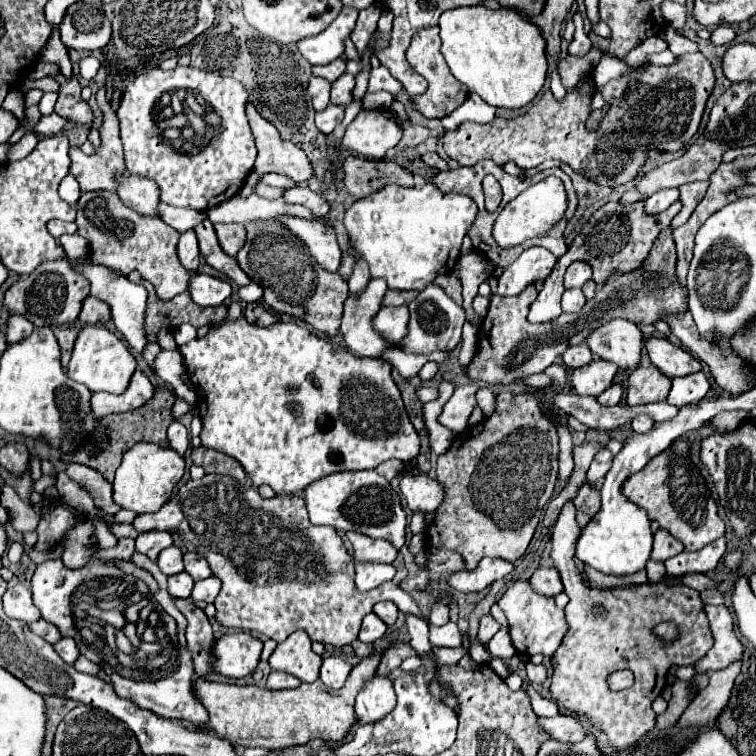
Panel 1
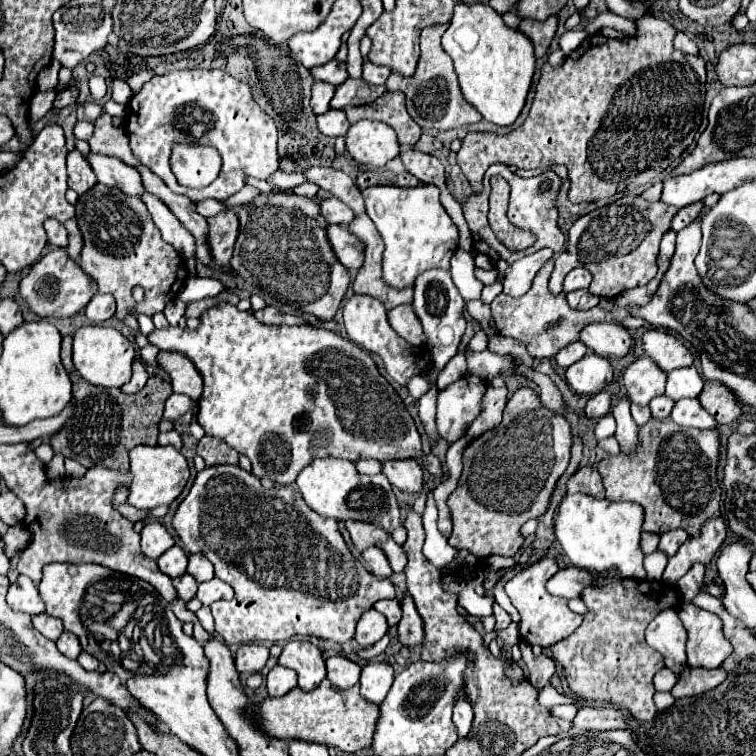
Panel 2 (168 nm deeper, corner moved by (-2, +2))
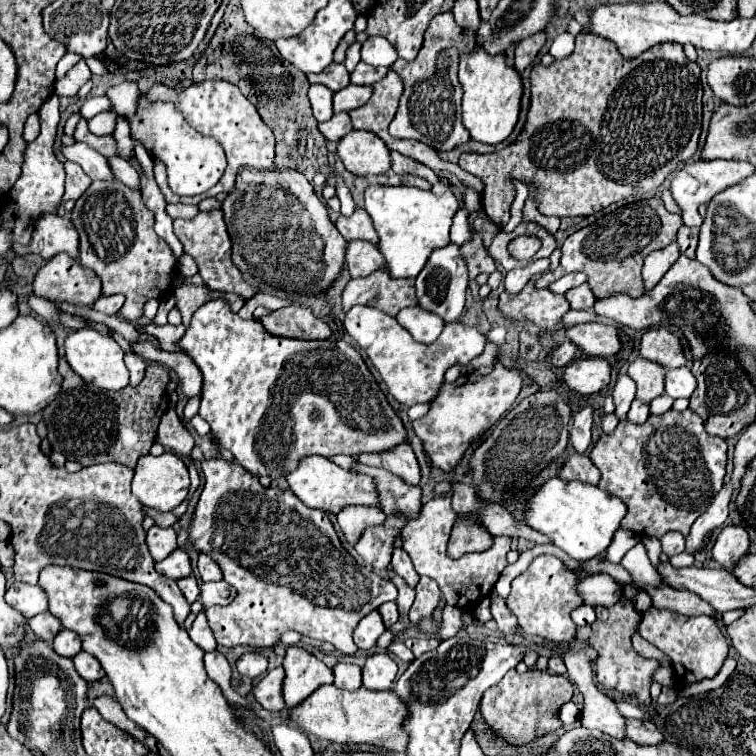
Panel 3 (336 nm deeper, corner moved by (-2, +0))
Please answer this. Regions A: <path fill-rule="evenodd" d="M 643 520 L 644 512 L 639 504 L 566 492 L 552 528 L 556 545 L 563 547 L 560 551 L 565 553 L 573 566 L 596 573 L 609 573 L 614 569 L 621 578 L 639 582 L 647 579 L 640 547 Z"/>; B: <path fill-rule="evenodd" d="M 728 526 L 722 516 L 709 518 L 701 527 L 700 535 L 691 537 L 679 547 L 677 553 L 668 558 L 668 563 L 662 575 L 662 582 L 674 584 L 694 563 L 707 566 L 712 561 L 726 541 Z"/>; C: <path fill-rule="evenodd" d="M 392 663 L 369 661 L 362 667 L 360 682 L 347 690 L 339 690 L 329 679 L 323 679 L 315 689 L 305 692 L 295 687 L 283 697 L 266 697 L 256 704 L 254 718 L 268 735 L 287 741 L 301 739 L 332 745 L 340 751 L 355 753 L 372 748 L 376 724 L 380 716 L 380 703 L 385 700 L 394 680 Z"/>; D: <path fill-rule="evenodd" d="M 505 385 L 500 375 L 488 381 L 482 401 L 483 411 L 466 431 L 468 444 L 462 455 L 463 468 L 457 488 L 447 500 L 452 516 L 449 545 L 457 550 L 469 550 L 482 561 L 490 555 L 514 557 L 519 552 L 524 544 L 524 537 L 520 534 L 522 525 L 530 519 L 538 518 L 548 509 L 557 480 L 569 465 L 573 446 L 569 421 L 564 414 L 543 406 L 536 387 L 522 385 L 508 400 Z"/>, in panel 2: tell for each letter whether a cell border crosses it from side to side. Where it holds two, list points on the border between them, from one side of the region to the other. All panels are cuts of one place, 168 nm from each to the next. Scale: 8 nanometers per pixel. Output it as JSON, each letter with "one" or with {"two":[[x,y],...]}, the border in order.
{"A":"one","B":"one","C":{"two":[[359,683],[360,693],[371,702],[379,705]]},"D":{"two":[[507,399],[500,422],[468,442]]}}

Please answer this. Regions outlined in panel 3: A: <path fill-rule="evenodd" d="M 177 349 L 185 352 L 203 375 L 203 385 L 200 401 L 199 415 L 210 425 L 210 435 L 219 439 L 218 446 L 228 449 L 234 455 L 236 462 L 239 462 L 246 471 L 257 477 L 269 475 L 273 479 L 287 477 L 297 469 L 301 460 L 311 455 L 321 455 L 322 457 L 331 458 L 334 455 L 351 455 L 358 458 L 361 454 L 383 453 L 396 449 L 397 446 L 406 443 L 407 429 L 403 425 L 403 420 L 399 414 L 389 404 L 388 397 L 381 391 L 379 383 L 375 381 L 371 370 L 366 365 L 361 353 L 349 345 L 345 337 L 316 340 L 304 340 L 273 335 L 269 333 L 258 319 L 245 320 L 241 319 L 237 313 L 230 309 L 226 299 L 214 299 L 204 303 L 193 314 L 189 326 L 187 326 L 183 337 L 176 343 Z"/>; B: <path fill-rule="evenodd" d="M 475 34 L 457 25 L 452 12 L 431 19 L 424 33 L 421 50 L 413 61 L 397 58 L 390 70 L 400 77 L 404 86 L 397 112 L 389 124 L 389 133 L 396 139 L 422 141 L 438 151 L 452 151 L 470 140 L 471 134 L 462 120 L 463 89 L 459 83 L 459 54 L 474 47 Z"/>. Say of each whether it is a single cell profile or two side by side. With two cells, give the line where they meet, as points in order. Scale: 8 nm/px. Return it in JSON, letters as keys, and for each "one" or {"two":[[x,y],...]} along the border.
{"A":"one","B":"one"}

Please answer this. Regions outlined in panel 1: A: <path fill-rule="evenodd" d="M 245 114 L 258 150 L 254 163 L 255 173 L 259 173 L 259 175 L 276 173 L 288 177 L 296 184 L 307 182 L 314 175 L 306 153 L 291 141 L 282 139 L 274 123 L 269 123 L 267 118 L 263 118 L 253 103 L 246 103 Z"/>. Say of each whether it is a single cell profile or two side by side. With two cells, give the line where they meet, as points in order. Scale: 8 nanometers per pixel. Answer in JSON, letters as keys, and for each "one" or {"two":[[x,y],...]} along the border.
{"A":"one"}

